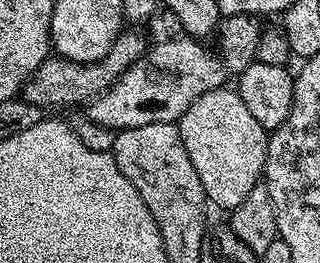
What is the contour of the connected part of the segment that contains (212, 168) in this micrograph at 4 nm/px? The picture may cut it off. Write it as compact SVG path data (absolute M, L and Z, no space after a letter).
M222 87L201 95L177 122L181 143L185 143L185 151L189 151L189 160L193 162L193 167L197 167L197 179L201 179L201 187L208 202L212 206L220 205L224 211L237 208L241 199L245 199L245 195L249 195L249 191L253 191L253 187L264 180L269 136L268 130L263 129L261 123L257 123L257 119L253 119L249 107L241 103L238 92L234 88L229 88Z

